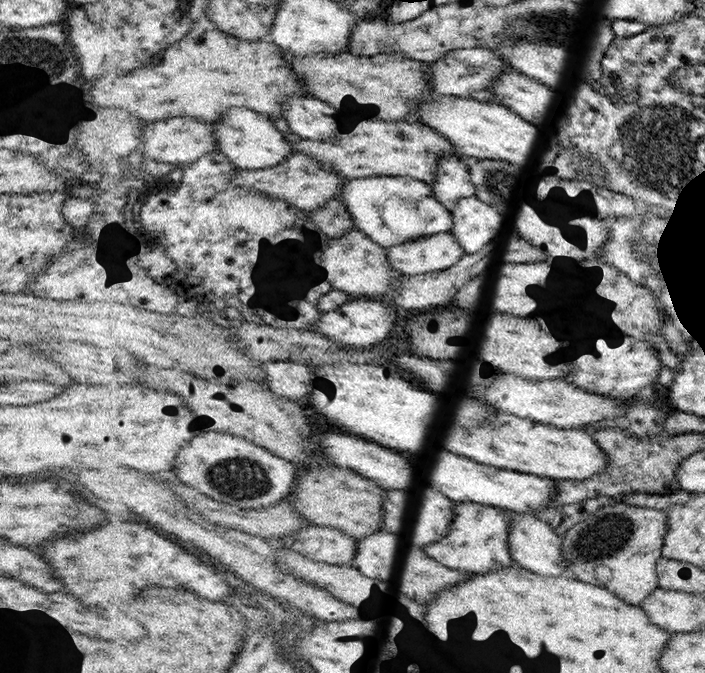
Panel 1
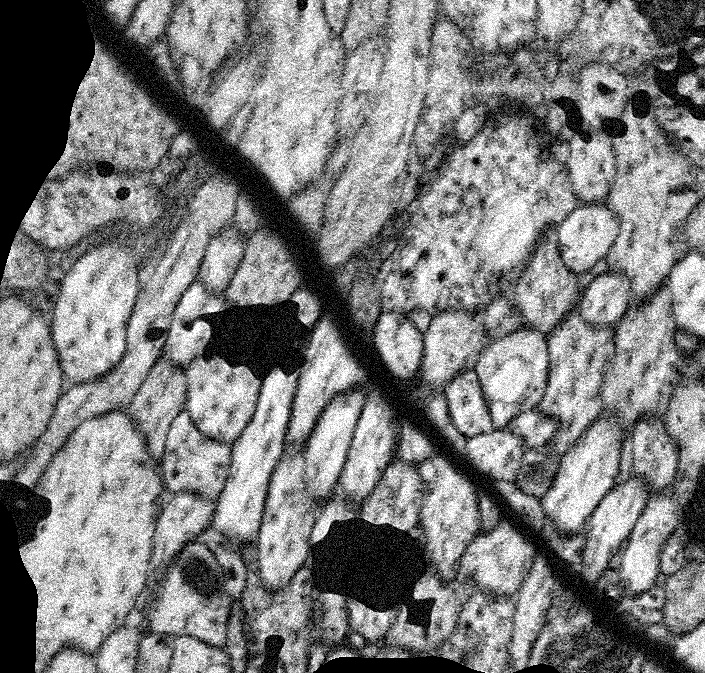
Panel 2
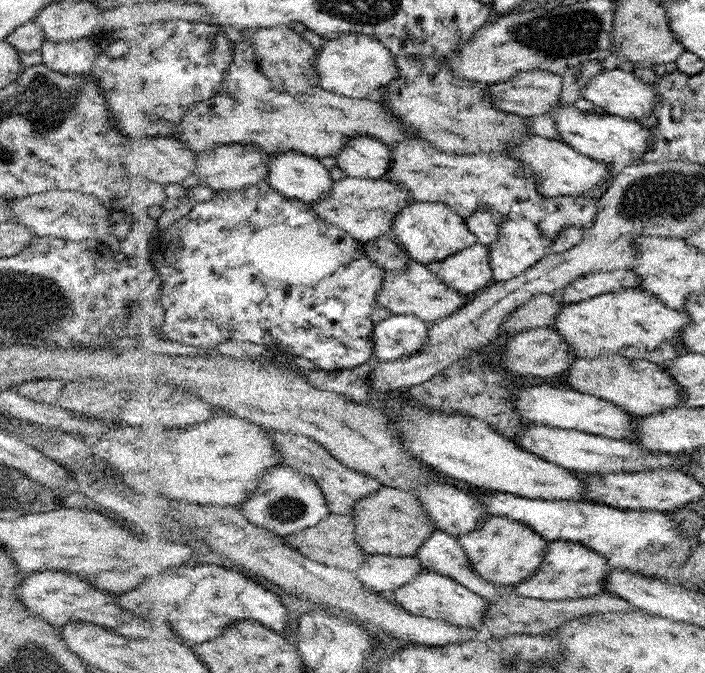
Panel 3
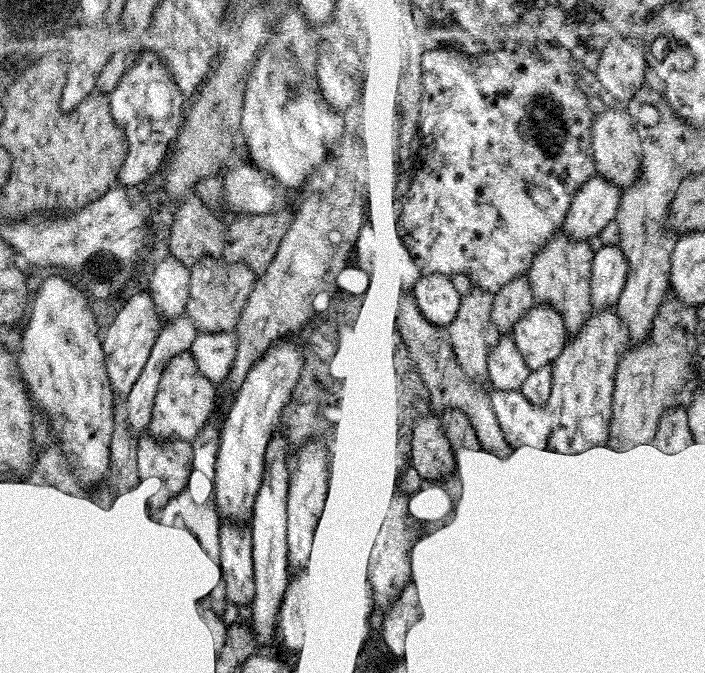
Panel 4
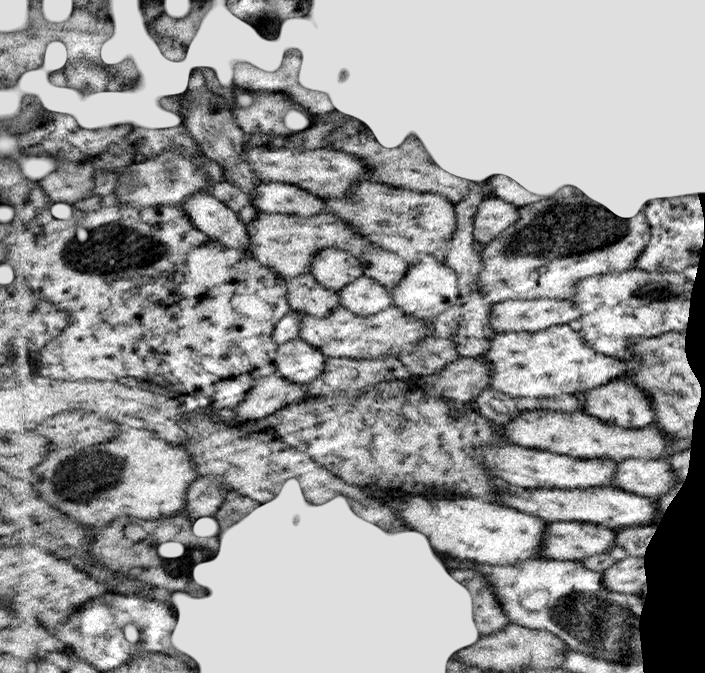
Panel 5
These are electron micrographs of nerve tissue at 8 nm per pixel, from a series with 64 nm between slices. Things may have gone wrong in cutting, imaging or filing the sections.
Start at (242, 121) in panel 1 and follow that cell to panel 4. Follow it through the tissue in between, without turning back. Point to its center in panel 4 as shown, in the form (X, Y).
(596, 205)

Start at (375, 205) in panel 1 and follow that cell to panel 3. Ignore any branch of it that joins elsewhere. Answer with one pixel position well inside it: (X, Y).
(429, 232)

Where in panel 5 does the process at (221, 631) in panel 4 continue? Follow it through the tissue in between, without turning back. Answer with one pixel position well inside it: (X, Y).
(632, 576)

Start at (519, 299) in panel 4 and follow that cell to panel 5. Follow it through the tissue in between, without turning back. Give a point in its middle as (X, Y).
(306, 295)

